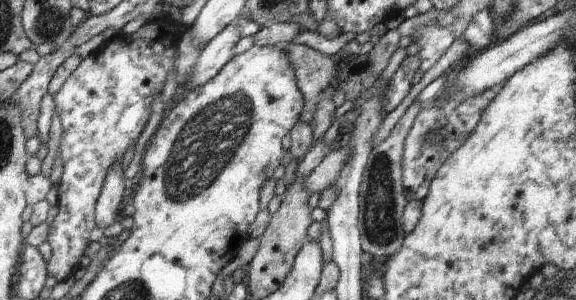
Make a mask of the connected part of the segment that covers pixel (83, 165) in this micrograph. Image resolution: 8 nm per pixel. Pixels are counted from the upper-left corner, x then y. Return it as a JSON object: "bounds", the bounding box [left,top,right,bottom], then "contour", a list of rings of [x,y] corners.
{"bounds":[47,17,185,281],"contour":[[[152,17],[135,33],[117,34],[90,53],[66,79],[60,91],[54,95],[55,113],[62,123],[59,153],[64,167],[58,183],[58,215],[48,227],[47,242],[52,247],[52,257],[47,262],[47,275],[60,281],[72,279],[86,262],[84,251],[90,242],[90,232],[95,229],[95,205],[112,165],[123,157],[128,148],[137,143],[151,114],[154,97],[164,89],[168,73],[175,67],[177,43],[185,33],[180,22],[168,18]]]}

